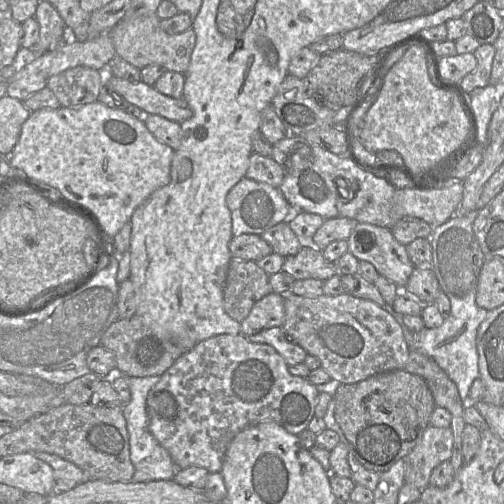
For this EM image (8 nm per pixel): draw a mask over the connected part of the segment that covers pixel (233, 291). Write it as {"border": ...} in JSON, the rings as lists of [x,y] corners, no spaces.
{"border":[[[232,258],[223,289],[225,312],[241,323],[253,305],[272,292],[269,276],[256,261]]]}

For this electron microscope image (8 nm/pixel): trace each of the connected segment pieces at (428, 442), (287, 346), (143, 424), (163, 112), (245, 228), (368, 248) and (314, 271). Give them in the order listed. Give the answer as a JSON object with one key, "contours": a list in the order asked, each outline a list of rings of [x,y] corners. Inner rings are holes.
{"contours":[[[[428,425],[421,440],[404,458],[405,483],[423,490],[430,485],[432,470],[452,456],[453,432],[450,427]]],[[[272,327],[246,337],[253,343],[271,345],[289,366],[303,363],[307,356],[307,352],[291,340],[282,327]]],[[[127,376],[131,391],[131,399],[123,404],[123,414],[127,422],[130,443],[130,459],[135,467],[132,482],[146,482],[155,480],[171,480],[177,472],[168,451],[162,447],[149,431],[149,416],[146,399],[150,389],[159,381],[160,376],[135,377]]],[[[105,75],[105,85],[118,93],[125,101],[139,107],[145,114],[160,115],[182,123],[193,115],[183,98],[173,98],[160,93],[154,86],[142,81],[131,83],[113,75]]],[[[247,177],[242,178],[230,189],[226,196],[226,204],[231,211],[233,236],[241,234],[261,235],[272,226],[282,221],[288,221],[296,210],[287,202],[278,188]]],[[[356,223],[347,239],[348,251],[359,261],[370,262],[379,275],[404,288],[415,266],[406,246],[399,243],[390,228]]],[[[310,243],[304,244],[297,254],[285,257],[282,270],[295,280],[328,280],[338,273],[338,269],[335,263],[324,258],[322,251]]]]}

